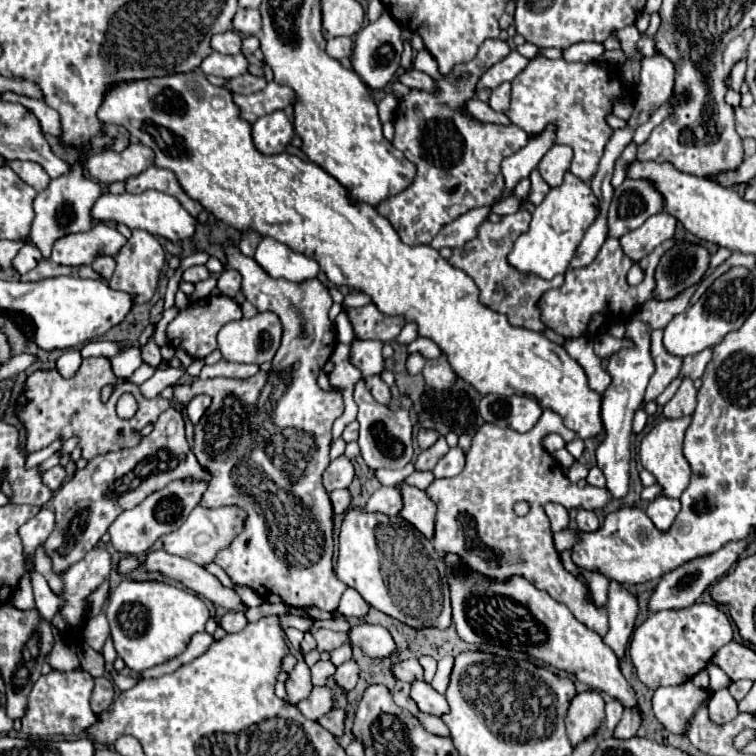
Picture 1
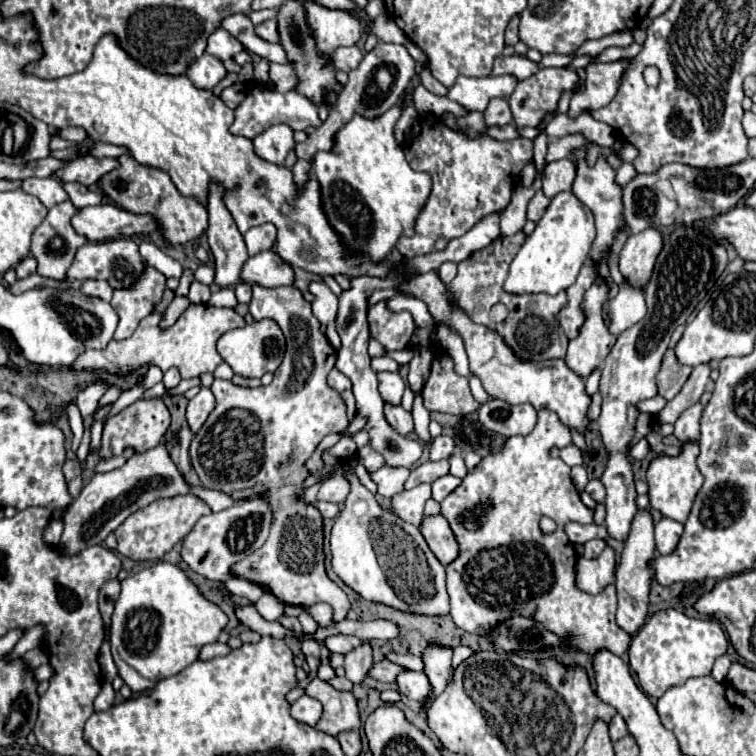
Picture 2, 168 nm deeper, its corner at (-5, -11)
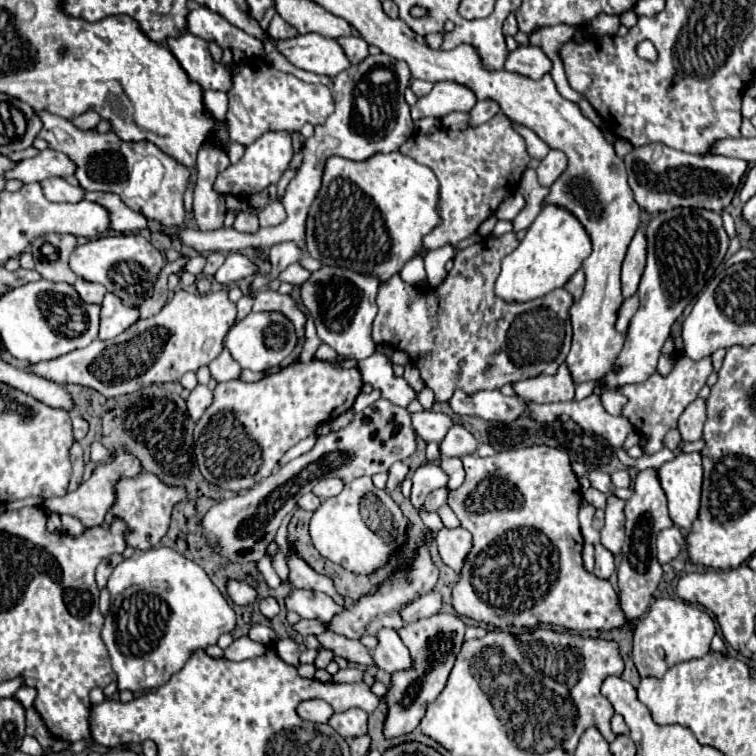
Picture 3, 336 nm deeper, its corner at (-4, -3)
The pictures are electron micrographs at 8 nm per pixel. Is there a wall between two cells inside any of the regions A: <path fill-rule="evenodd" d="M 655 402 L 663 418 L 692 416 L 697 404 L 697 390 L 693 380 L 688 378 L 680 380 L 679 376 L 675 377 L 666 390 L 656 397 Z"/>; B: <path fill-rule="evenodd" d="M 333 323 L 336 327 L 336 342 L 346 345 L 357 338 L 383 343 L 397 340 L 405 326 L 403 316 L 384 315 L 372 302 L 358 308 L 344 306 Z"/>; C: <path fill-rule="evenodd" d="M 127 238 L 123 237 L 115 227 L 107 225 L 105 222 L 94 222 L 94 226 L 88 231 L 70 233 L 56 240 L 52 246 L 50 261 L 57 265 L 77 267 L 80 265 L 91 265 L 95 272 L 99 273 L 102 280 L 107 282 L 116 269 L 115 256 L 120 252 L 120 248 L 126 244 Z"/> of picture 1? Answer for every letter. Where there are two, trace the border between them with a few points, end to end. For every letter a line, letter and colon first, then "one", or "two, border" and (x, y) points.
A: two, border (681, 380), (675, 393), (659, 408)
B: two, border (343, 308), (350, 323), (356, 338)
C: two, border (114, 257), (99, 255), (91, 264)

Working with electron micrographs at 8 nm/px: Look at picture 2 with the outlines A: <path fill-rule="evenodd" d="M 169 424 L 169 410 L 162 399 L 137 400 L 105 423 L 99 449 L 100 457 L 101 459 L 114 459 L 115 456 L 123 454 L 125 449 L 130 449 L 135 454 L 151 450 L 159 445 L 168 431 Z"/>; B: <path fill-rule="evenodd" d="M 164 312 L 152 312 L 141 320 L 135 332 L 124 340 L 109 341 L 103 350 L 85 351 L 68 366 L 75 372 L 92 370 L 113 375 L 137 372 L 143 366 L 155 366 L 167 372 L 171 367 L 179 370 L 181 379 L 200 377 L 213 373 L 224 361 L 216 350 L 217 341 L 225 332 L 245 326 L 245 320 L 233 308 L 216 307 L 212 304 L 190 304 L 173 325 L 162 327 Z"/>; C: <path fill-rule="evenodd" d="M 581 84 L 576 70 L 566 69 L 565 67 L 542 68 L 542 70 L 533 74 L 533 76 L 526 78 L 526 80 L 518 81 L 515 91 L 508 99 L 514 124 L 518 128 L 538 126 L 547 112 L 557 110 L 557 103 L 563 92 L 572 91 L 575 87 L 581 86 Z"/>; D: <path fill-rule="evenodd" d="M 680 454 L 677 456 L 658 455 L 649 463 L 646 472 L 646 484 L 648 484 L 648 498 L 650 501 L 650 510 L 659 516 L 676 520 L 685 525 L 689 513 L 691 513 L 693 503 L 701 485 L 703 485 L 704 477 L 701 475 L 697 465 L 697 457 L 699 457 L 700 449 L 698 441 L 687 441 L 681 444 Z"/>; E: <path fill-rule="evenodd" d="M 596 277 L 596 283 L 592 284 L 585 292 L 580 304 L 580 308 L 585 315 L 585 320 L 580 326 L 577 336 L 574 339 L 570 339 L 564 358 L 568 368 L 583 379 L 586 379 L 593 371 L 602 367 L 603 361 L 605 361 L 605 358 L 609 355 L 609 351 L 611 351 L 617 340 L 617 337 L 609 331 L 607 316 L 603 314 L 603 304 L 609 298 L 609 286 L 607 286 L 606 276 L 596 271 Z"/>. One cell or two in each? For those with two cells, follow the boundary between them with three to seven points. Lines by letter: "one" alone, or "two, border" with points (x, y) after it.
A: one
B: one
C: one
D: one
E: one

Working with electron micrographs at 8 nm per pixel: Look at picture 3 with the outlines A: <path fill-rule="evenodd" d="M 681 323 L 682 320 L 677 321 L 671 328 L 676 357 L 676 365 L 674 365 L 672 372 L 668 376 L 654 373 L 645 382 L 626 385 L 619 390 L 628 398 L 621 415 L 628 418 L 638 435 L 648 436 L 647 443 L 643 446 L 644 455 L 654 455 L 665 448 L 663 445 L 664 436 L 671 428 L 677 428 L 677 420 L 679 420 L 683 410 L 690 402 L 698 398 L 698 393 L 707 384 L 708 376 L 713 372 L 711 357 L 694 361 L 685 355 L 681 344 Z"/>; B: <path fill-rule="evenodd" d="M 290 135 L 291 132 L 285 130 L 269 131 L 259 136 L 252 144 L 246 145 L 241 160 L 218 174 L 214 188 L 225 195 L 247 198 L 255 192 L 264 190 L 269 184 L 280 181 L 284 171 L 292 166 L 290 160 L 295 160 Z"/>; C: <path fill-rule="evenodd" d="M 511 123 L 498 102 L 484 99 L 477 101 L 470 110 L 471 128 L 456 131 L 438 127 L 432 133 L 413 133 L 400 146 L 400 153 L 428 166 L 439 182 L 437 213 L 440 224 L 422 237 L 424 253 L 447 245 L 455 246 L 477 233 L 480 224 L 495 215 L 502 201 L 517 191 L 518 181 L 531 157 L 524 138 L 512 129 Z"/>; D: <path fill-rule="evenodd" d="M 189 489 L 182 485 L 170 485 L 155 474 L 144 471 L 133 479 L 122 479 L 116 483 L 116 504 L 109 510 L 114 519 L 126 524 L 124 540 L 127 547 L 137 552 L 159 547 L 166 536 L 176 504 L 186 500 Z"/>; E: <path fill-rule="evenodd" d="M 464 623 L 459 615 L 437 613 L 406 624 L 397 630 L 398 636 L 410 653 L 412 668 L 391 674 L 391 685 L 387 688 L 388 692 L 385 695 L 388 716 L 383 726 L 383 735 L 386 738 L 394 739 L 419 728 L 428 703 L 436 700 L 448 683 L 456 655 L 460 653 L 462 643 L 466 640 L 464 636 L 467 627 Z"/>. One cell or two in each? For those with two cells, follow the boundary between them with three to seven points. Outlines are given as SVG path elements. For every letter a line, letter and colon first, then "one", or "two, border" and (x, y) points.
A: one
B: one
C: two, border (500, 112), (484, 123), (471, 127)
D: one
E: one

